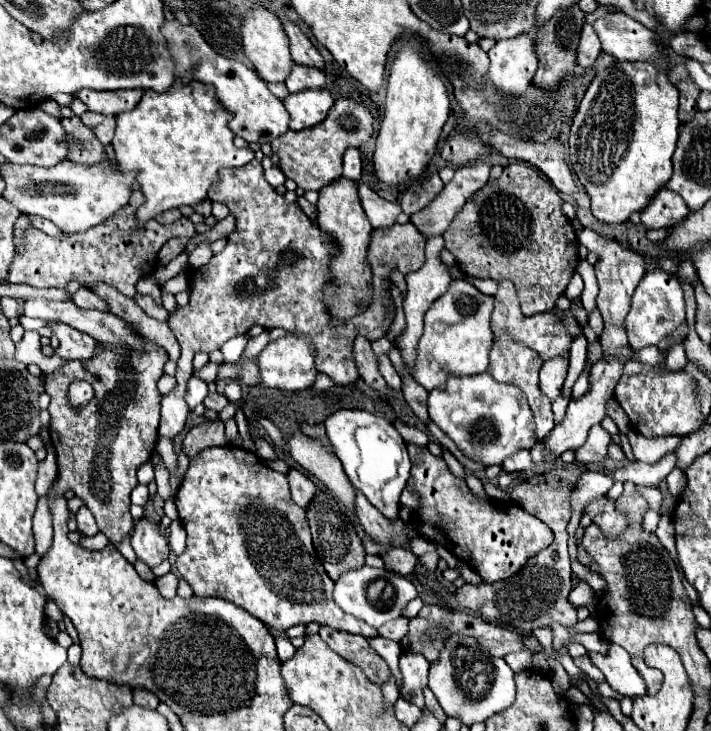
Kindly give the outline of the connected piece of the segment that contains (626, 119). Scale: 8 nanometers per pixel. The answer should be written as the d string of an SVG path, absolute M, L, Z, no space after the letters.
M660 58L652 64L648 64L648 62L614 62L612 66L600 70L594 76L594 80L590 82L590 86L588 86L580 106L578 106L578 112L572 120L572 128L570 128L570 164L572 164L572 170L578 178L578 182L584 186L584 190L592 198L592 214L600 222L606 222L606 224L626 222L634 212L642 212L648 206L648 202L652 200L652 196L656 196L656 192L670 180L670 176L672 176L672 154L674 154L676 140L678 140L678 128L680 128L680 122L678 122L678 90L668 82L668 62L664 58Z

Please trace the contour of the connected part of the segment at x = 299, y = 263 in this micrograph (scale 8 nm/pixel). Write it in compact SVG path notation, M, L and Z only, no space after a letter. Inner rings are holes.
M258 160L240 168L220 170L220 180L210 186L208 198L230 208L230 214L236 218L236 228L228 236L226 248L194 272L190 302L184 307L178 306L168 316L168 326L182 348L182 356L178 360L176 386L170 394L162 396L158 434L164 438L174 438L184 428L188 416L184 392L186 382L192 376L194 352L218 350L226 340L244 334L254 324L268 330L284 328L298 336L308 336L314 346L316 368L340 386L352 384L358 378L352 360L354 338L362 334L368 340L378 340L392 324L396 306L390 296L390 272L400 270L402 274L408 274L424 264L426 238L414 224L392 224L374 230L372 244L368 246L368 262L382 272L372 272L372 304L368 304L368 312L354 316L354 320L336 320L328 316L328 308L322 314L324 280L328 280L324 272L328 272L328 260L332 260L336 244L332 244L332 236L324 236L324 232L308 220L298 204L286 204L284 198L276 194L276 190L264 180L262 164ZM386 296L390 298L390 308L384 302Z

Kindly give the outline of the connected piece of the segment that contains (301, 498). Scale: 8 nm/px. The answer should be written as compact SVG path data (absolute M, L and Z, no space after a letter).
M294 468L288 470L286 478L288 478L288 484L290 484L292 500L294 500L298 506L306 508L306 506L310 504L310 500L316 496L318 486L312 482L312 478L308 478L306 474L302 474L302 472L294 470Z

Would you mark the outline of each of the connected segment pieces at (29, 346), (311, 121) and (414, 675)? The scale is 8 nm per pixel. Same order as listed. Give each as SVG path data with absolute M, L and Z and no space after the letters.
M24 332L22 340L16 344L16 360L24 364L38 364L44 374L54 372L64 366L64 360L56 356L56 360L46 358L40 350L40 334L38 332Z
M304 90L298 94L290 94L284 100L284 106L292 118L290 128L304 130L324 122L332 104L334 104L334 98L328 90Z
M402 652L400 656L400 670L404 678L402 698L414 702L418 708L424 708L422 688L428 684L428 660L416 652Z

